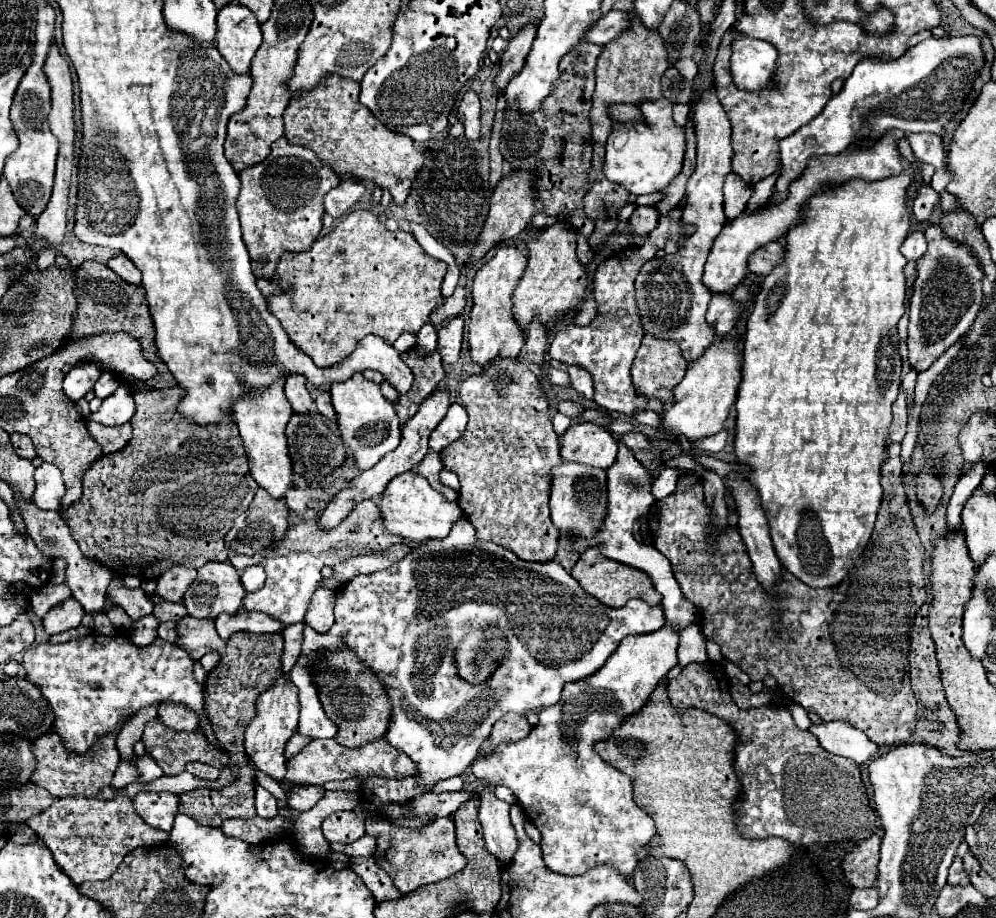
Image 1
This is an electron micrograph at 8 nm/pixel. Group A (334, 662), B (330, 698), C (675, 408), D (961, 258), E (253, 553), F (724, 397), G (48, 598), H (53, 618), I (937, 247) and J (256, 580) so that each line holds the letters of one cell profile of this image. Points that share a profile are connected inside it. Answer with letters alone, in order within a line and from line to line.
A B
C F
D I
E
G
H
J

